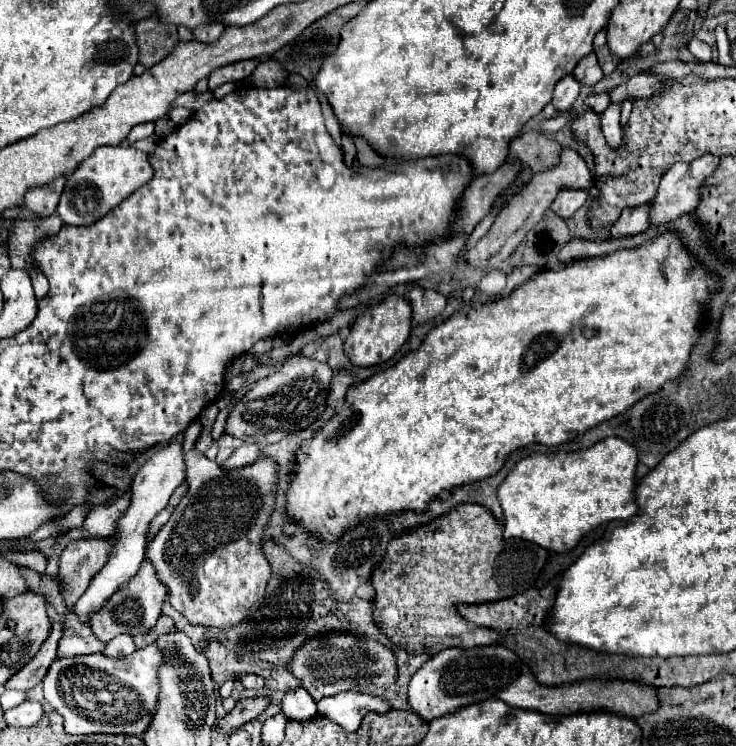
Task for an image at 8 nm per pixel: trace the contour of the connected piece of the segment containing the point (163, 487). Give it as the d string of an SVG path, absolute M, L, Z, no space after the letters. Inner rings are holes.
M182 434L176 436L172 440L170 446L160 448L134 476L132 482L132 498L130 498L130 506L126 508L126 512L116 520L116 530L112 536L108 536L106 540L110 542L110 554L108 554L108 562L94 574L94 578L90 580L88 590L80 596L80 600L74 606L74 612L78 616L78 620L82 624L90 624L92 614L98 614L108 600L112 598L112 594L116 594L116 590L120 590L120 586L124 586L126 582L130 582L130 578L140 570L140 564L144 560L144 550L146 550L146 542L148 542L148 530L150 530L150 522L152 518L166 508L170 494L184 482L184 456L182 456Z

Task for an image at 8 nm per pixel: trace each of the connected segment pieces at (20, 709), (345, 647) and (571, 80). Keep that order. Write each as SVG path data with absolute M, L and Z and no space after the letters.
M26 700L20 706L6 710L6 722L8 726L22 726L22 728L30 728L36 726L36 722L40 722L40 718L44 716L44 708L40 702L34 700Z
M326 632L306 638L306 642L296 650L286 670L300 680L300 684L310 692L314 702L326 696L336 696L338 692L360 688L372 684L376 688L388 688L398 680L396 656L382 642L358 634L358 632Z
M570 74L570 76L564 76L556 88L554 88L554 98L552 98L552 106L560 112L566 112L572 108L574 100L578 98L580 94L580 82L576 82L576 78Z

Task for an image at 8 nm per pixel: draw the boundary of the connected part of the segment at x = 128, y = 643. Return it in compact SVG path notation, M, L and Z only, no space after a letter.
M120 634L120 636L112 638L112 640L106 644L106 650L104 650L104 654L106 654L106 656L116 656L116 658L120 658L120 656L132 654L134 650L136 650L136 646L134 646L134 640L132 640L132 636Z

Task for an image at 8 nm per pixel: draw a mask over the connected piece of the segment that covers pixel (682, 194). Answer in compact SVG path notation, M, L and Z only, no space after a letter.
M704 154L702 158L696 158L692 162L676 162L672 168L668 168L668 174L664 174L658 194L652 202L652 212L650 212L652 224L672 222L680 214L692 212L700 204L700 186L706 182L708 176L716 172L716 166L718 166L718 158L712 154Z

